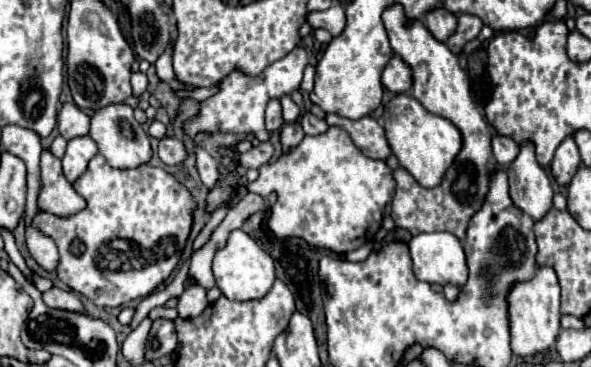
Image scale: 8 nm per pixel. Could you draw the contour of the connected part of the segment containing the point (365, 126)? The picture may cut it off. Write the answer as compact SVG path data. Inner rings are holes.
M327 114L325 120L327 120L329 126L343 128L351 136L353 144L365 156L377 158L377 160L385 160L391 154L389 142L385 138L385 130L375 118L363 116L359 120L349 120L349 118L343 118L343 116L337 116L337 114Z

